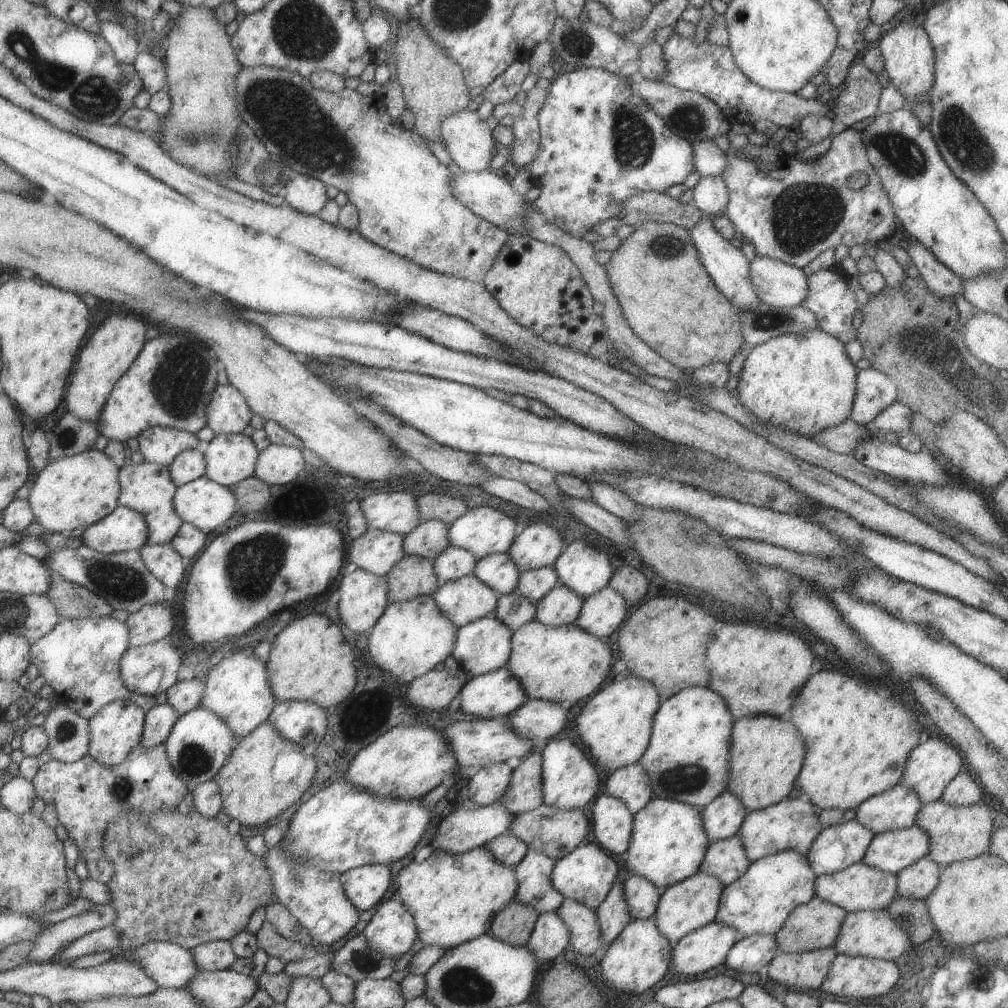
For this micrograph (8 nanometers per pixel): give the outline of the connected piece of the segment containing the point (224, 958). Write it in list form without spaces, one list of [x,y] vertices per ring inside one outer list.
[[[210,941],[191,949],[196,966],[200,971],[230,969],[237,956],[230,941]]]

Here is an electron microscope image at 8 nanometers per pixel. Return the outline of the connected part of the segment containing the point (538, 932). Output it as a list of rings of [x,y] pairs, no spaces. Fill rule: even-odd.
[[[557,911],[540,913],[527,942],[527,949],[540,964],[543,964],[561,954],[564,955],[569,948],[569,938],[570,931],[567,924],[560,918]]]

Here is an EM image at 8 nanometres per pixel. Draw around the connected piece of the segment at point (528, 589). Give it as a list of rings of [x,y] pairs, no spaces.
[[[542,567],[521,573],[517,591],[536,604],[558,585],[560,585],[559,578],[553,567]]]

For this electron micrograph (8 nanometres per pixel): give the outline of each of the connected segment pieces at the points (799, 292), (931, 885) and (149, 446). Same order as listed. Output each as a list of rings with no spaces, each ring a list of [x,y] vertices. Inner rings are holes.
[[[756,257],[750,263],[751,279],[758,298],[779,308],[790,308],[800,305],[809,295],[807,276],[802,269],[768,257]]]
[[[929,855],[923,856],[895,876],[897,894],[907,899],[925,899],[937,888],[942,869]]]
[[[161,426],[146,429],[138,440],[146,461],[167,467],[177,454],[196,449],[199,441],[196,433]]]

